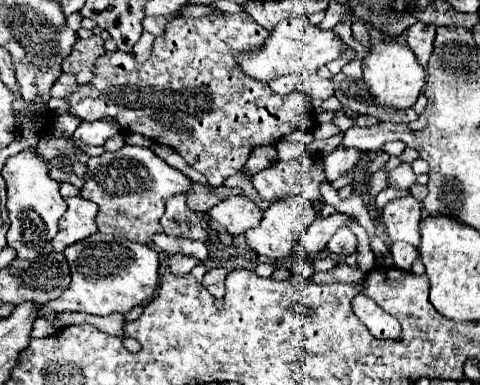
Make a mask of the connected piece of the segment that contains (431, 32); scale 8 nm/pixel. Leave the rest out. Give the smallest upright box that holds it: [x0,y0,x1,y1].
[406,21,436,65]

